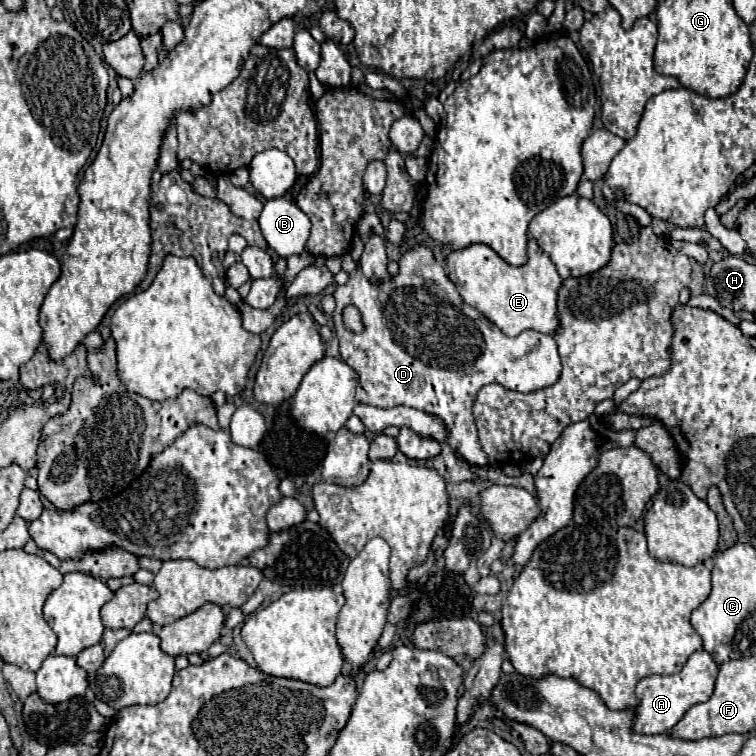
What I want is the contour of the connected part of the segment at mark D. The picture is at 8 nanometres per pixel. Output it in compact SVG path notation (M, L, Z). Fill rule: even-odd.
M417 246L415 250L403 254L403 258L399 260L399 274L383 282L367 280L363 272L357 268L349 274L349 282L345 286L337 286L333 296L337 302L333 320L341 344L341 358L359 374L355 400L379 408L409 406L425 414L437 416L449 432L449 446L473 466L489 464L489 456L481 448L479 432L471 412L471 406L477 398L477 390L481 390L481 386L485 384L497 382L505 388L513 388L517 392L527 394L553 386L559 380L561 360L553 336L535 330L525 330L515 338L505 336L493 322L489 322L483 314L479 316L475 308L467 306L461 300L455 284L447 278L445 268L433 258L433 252L427 246ZM345 306L355 306L361 312L361 320L365 326L363 332L355 334L345 328Z

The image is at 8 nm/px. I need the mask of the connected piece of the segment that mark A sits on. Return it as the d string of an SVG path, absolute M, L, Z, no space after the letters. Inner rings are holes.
M697 650L691 654L687 664L681 672L671 676L647 676L637 684L637 698L641 704L635 708L635 724L633 730L639 734L665 734L669 732L691 706L707 702L715 690L715 680L719 674L719 664L713 660L713 656L705 650Z

